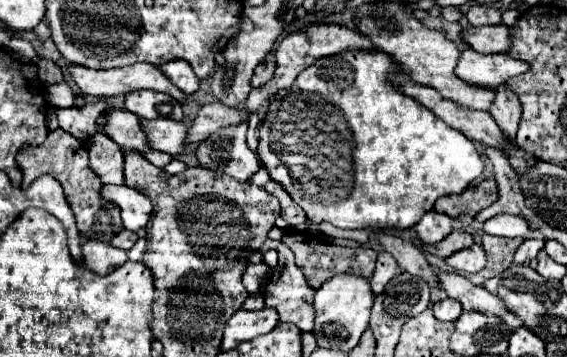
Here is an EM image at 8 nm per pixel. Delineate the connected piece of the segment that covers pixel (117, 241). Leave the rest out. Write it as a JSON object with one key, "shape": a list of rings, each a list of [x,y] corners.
{"shape":[[[121,229],[113,239],[111,239],[111,245],[113,247],[119,247],[119,249],[131,249],[135,245],[135,241],[139,239],[139,235],[135,231],[129,231],[129,229]]]}

